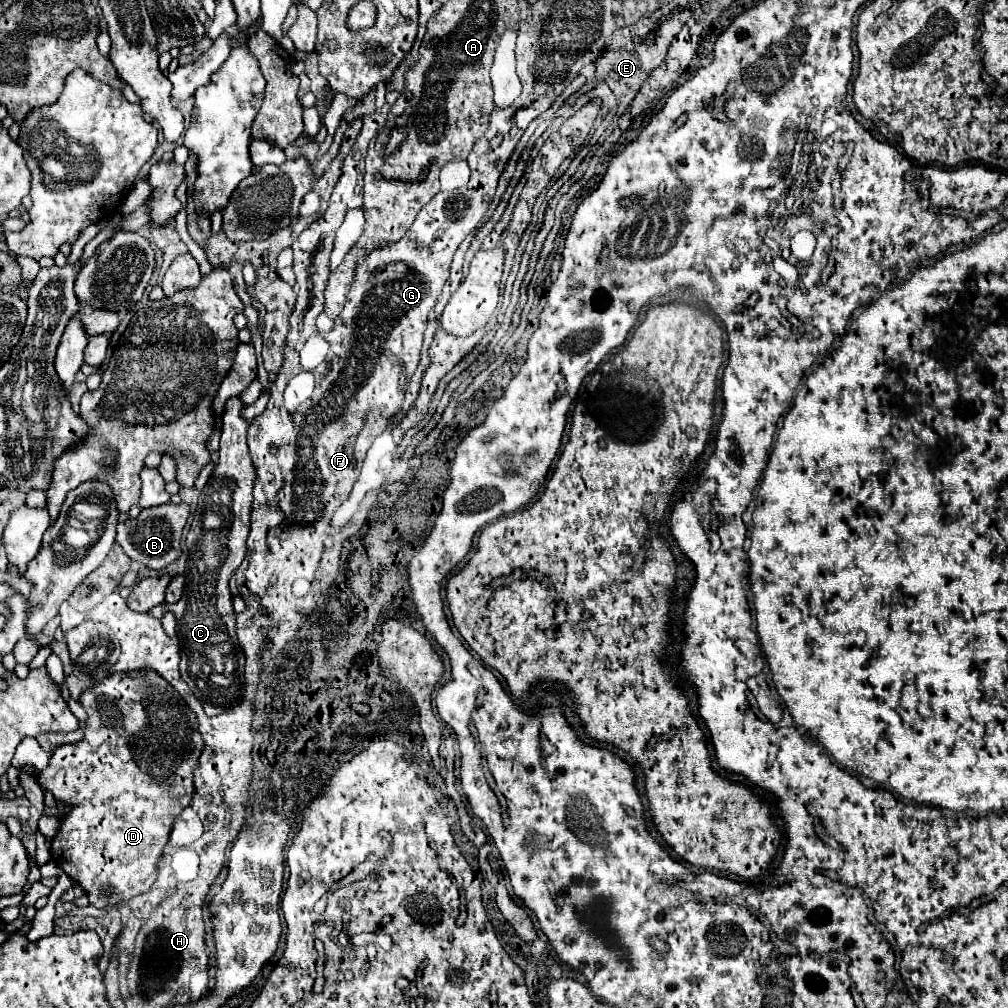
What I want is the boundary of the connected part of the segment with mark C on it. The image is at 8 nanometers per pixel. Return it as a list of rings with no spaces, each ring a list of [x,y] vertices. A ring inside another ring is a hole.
[[[231,398],[225,404],[223,412],[223,434],[219,444],[219,464],[215,466],[209,482],[201,490],[199,496],[199,508],[195,514],[195,520],[191,522],[189,534],[187,534],[187,548],[189,548],[189,560],[185,570],[185,588],[179,602],[167,606],[175,618],[177,618],[177,638],[181,644],[181,676],[195,694],[195,698],[201,702],[207,716],[217,716],[227,712],[231,706],[237,706],[245,694],[243,686],[243,674],[245,674],[245,652],[239,646],[237,632],[235,632],[235,612],[231,602],[231,590],[229,590],[229,578],[239,568],[239,564],[245,558],[247,552],[247,536],[249,536],[249,514],[251,514],[251,490],[255,482],[255,468],[249,458],[247,448],[247,428],[249,424],[241,418],[243,404],[239,398]],[[203,520],[223,520],[221,528],[205,528]]]

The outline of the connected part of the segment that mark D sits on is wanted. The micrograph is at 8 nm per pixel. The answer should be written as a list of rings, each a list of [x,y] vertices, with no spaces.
[[[151,670],[149,672],[131,672],[131,674],[111,674],[101,684],[97,684],[97,686],[89,688],[87,692],[83,692],[79,702],[87,712],[85,736],[75,744],[63,744],[57,750],[53,750],[49,766],[45,770],[41,770],[41,774],[39,774],[39,782],[41,782],[43,788],[47,788],[55,796],[55,800],[61,800],[61,802],[71,806],[71,812],[61,820],[61,828],[59,828],[57,836],[53,838],[51,858],[55,860],[57,866],[63,868],[63,872],[73,882],[77,882],[87,892],[87,898],[89,898],[91,906],[107,908],[107,906],[117,904],[119,900],[127,900],[127,898],[133,898],[137,894],[147,892],[153,886],[153,882],[157,880],[157,864],[159,864],[159,858],[161,858],[161,854],[163,854],[163,850],[169,842],[173,822],[191,804],[191,798],[193,798],[193,792],[195,792],[193,772],[197,768],[197,760],[199,760],[201,750],[203,750],[203,738],[197,730],[195,714],[189,710],[185,700],[159,674],[155,674]]]

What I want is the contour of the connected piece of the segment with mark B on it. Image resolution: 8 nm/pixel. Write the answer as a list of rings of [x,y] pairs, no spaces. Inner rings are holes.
[[[161,504],[155,508],[141,510],[135,520],[127,520],[117,524],[117,544],[125,550],[125,554],[139,562],[141,566],[161,570],[167,564],[175,562],[181,556],[181,536],[189,518],[189,504]]]

